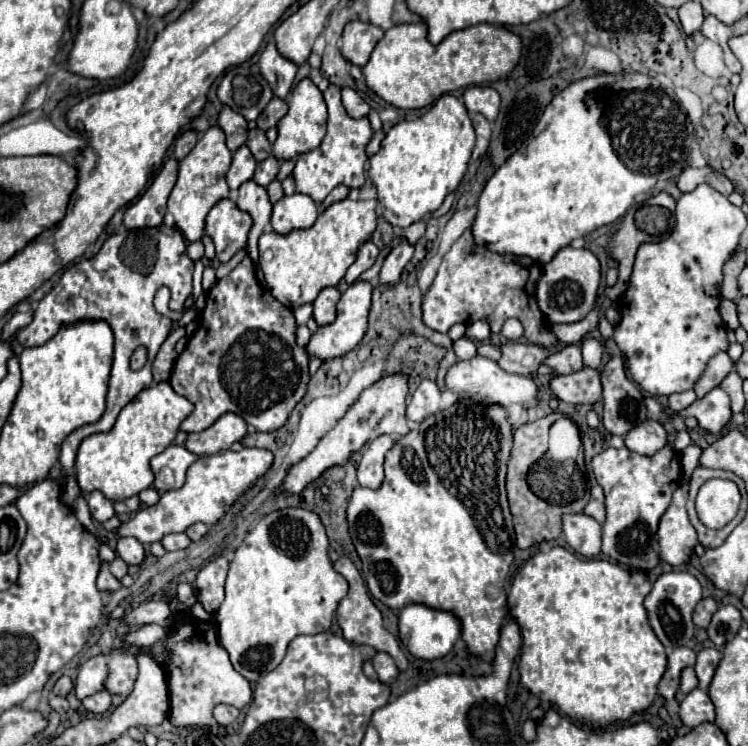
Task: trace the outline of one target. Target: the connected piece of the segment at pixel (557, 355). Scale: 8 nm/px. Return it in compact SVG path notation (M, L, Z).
M567 345L561 351L553 351L545 359L547 365L555 369L555 373L571 373L575 369L583 367L581 361L581 347L579 345Z

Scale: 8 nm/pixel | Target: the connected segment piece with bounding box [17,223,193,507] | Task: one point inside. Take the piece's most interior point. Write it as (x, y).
(118, 285)

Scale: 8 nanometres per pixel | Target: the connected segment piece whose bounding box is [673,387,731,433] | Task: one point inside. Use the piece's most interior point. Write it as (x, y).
(713, 412)

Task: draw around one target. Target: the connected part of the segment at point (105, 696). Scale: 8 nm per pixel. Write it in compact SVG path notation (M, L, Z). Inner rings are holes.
M103 689L103 691L99 691L99 693L95 693L95 695L87 697L87 699L83 699L83 705L89 711L93 711L93 713L105 713L109 709L109 705L111 705L111 695L109 695L107 689Z

